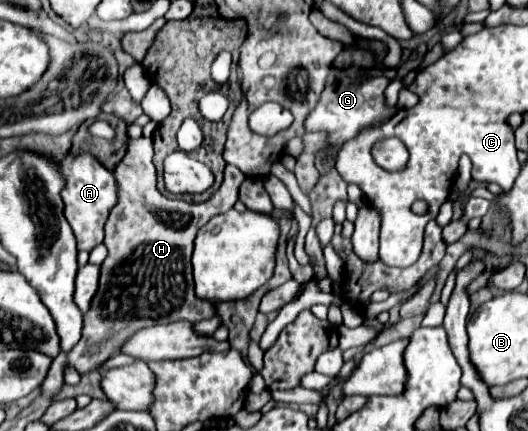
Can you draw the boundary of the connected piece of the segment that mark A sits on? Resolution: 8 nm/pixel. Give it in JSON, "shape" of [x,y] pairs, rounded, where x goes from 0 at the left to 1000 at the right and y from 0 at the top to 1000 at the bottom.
{"shape":[[[129,357],[114,376],[114,404],[125,418],[125,432],[114,445],[121,469],[121,501],[133,529],[140,534],[140,548],[148,557],[148,580],[170,585],[178,571],[193,566],[201,506],[216,483],[216,473],[223,473],[220,413],[212,394],[197,390],[193,376],[174,357]]]}

